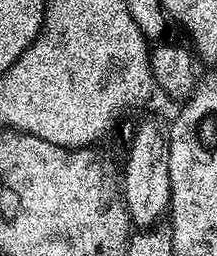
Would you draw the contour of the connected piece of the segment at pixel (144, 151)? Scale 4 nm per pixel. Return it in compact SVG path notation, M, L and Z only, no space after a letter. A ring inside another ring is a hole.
M146 119L138 127L138 132L130 139L130 148L126 151L126 168L120 175L120 194L130 215L131 224L138 229L149 229L159 222L158 219L170 210L170 178L168 177L168 135L154 119Z

